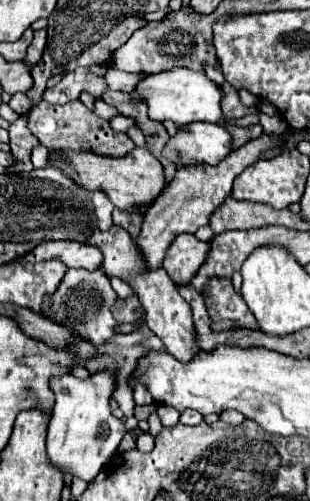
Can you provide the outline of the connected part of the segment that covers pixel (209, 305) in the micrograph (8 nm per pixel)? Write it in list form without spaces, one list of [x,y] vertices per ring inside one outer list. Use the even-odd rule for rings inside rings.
[[[210,277],[206,285],[206,297],[204,297],[208,315],[212,321],[234,321],[232,329],[258,329],[258,323],[254,315],[250,315],[250,309],[246,307],[240,293],[232,287],[232,281],[226,277]]]

